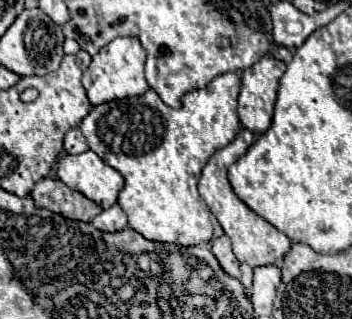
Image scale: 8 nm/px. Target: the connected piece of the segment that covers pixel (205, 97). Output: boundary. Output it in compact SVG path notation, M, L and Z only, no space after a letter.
M226 72L222 76L216 76L206 88L184 94L180 108L170 108L168 104L164 104L152 88L142 96L92 106L88 116L82 120L80 130L86 136L90 150L94 150L108 166L116 168L126 178L126 186L118 196L118 204L126 212L130 228L134 228L148 240L172 242L178 246L196 246L212 238L212 214L200 198L196 184L210 156L218 148L230 144L240 130L240 120L236 114L238 92L240 76L236 72Z

